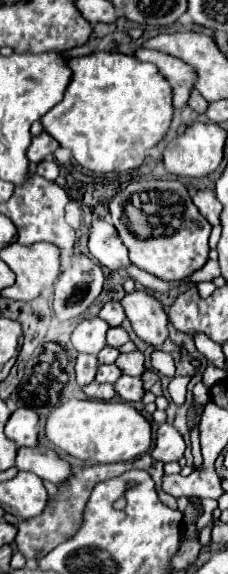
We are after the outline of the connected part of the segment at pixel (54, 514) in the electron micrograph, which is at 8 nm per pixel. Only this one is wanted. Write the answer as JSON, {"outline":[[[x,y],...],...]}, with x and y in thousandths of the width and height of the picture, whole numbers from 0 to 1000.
{"outline":[[[632,791],[596,801],[570,801],[570,805],[526,805],[526,808],[430,808],[430,812],[404,812],[404,815],[360,815],[360,819],[333,819],[316,836],[298,836],[298,843],[272,843],[254,850],[254,861],[228,864],[211,871],[211,885],[184,892],[184,899],[158,899],[140,906],[105,906],[79,913],[79,934],[70,934],[70,948],[79,948],[79,958],[114,969],[114,972],[184,972],[193,965],[211,965],[219,958],[237,958],[254,948],[272,948],[281,941],[298,941],[333,920],[351,916],[360,909],[360,889],[386,875],[386,864],[404,857],[404,850],[430,843],[430,840],[456,840],[474,833],[509,833],[561,819],[640,819],[667,833],[675,833],[675,843],[702,871],[746,882],[746,885],[772,885],[772,868],[763,864],[737,864],[719,854],[711,854],[711,826],[719,826],[719,805],[693,805],[693,801],[667,801],[658,791]]]}

